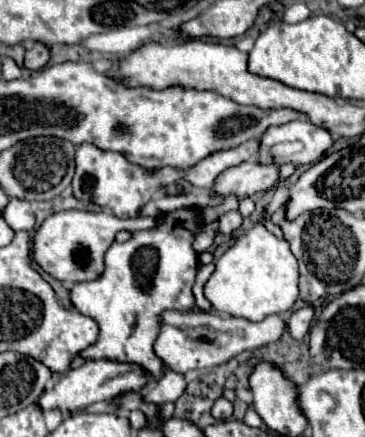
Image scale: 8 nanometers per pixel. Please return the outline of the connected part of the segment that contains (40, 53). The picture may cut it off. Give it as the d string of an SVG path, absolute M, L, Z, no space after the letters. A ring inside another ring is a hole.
M34 43L34 47L30 51L26 51L26 57L24 57L24 67L28 71L38 71L42 69L50 59L50 51L46 45L42 43Z

